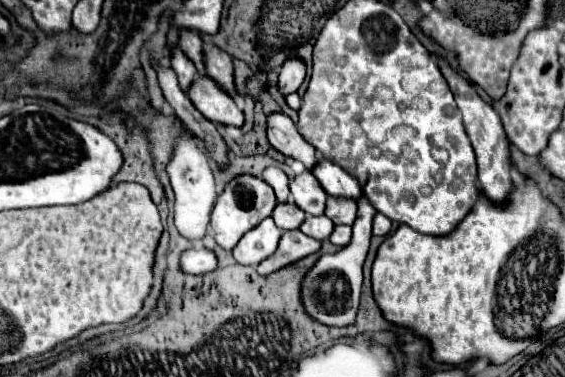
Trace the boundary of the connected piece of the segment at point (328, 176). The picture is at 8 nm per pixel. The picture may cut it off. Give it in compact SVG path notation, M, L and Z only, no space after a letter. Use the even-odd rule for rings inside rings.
M322 159L314 169L314 177L322 185L322 189L332 197L344 197L358 201L362 197L362 191L358 189L358 181L354 177L348 177L344 169L338 169L338 165L330 165L330 161Z

